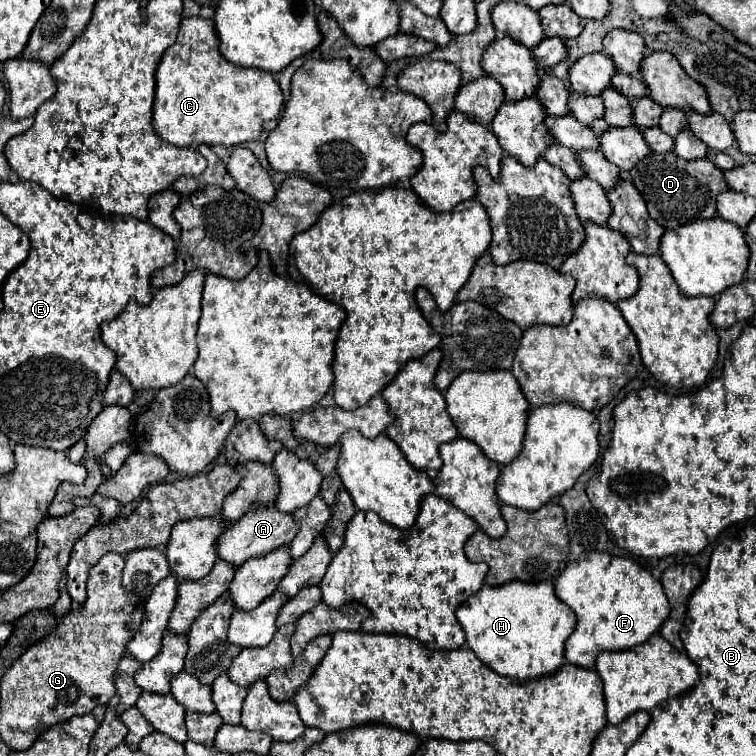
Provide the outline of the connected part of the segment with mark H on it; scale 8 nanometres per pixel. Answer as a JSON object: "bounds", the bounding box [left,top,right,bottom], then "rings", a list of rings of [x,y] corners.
{"bounds":[457,582,575,680],"rings":[[[507,582],[495,588],[485,584],[457,608],[457,620],[465,630],[467,646],[481,662],[497,674],[519,680],[533,680],[557,672],[565,664],[565,640],[575,630],[575,614],[555,596],[551,582]]]}

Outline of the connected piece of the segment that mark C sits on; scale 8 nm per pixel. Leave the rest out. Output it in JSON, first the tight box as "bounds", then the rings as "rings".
{"bounds":[153,16,283,148],"rings":[[[197,16],[197,18],[183,18],[183,20],[181,20],[179,38],[177,38],[177,42],[175,42],[173,46],[169,46],[169,48],[165,50],[165,54],[163,54],[163,58],[161,58],[159,66],[157,66],[157,72],[155,72],[153,128],[155,128],[155,132],[157,132],[163,140],[167,140],[167,142],[171,142],[171,144],[175,144],[175,146],[185,146],[185,148],[195,148],[197,144],[209,144],[209,146],[223,144],[223,146],[227,146],[227,148],[239,146],[239,144],[245,144],[245,142],[249,142],[249,140],[255,140],[255,138],[261,134],[263,124],[279,116],[281,106],[283,106],[283,94],[281,94],[281,88],[279,88],[279,84],[275,82],[273,74],[263,72],[263,70],[259,70],[259,68],[239,68],[239,66],[227,62],[227,60],[221,56],[221,52],[219,52],[219,38],[217,38],[217,34],[215,34],[215,22],[213,22],[213,20],[205,20],[205,18],[199,18],[199,16]]]}

